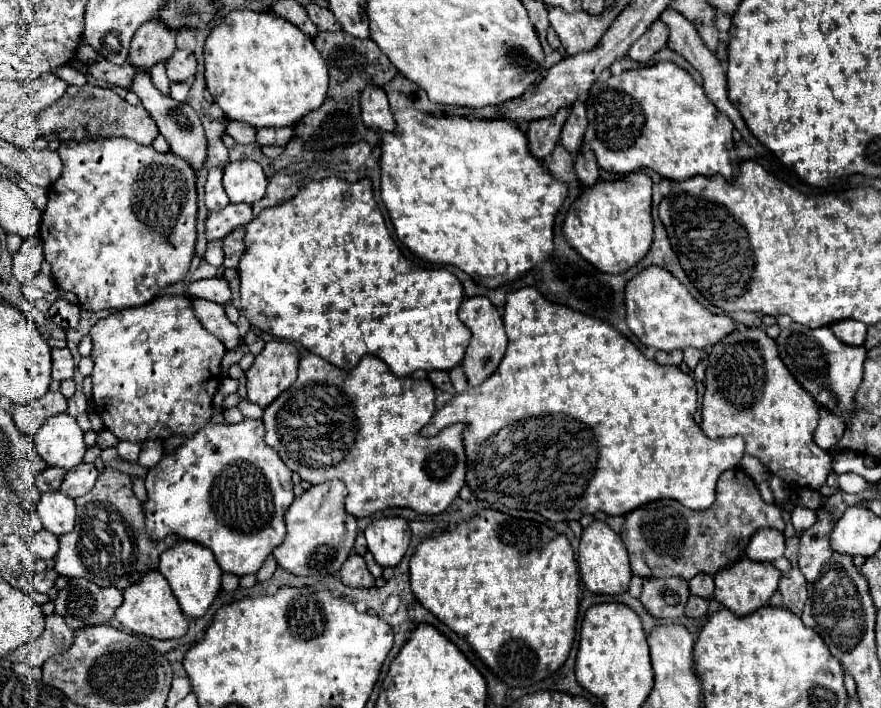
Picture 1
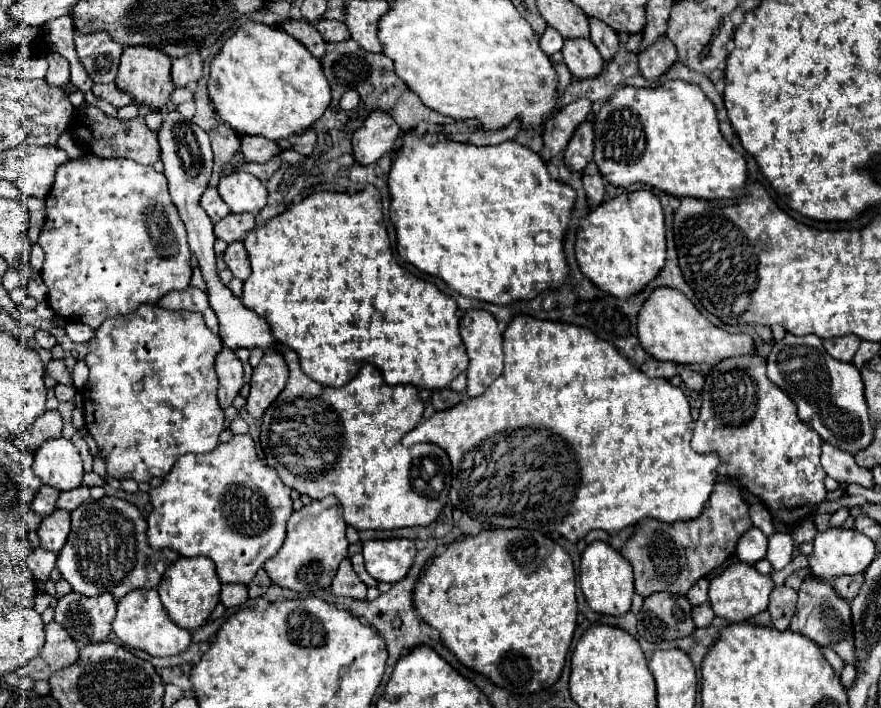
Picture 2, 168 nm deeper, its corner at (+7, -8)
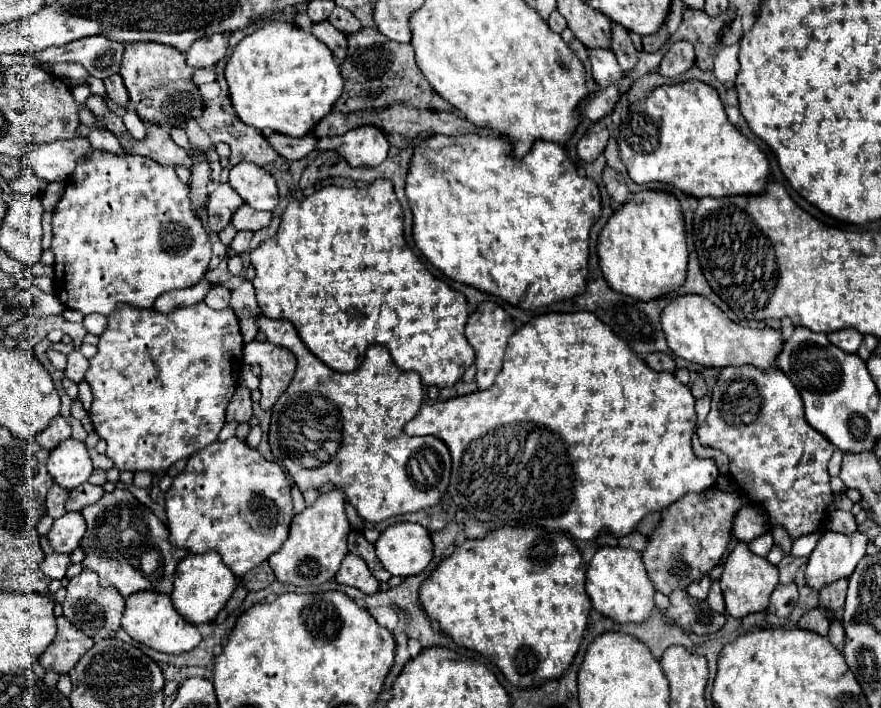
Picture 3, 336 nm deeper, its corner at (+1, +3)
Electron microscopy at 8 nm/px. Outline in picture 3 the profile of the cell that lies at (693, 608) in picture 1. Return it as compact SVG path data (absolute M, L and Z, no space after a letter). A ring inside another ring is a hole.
M719 581L711 583L711 591L709 591L709 597L707 597L707 603L709 603L709 607L713 611L725 613L725 601L723 601L723 593L721 593L721 587L719 587Z

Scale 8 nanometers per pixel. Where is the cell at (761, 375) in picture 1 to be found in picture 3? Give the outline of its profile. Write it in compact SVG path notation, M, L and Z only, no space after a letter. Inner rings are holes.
M751 365L721 369L711 395L709 423L701 425L697 435L701 445L721 449L729 457L731 477L751 499L751 503L757 503L765 509L771 527L783 527L791 539L799 539L801 535L815 533L827 519L827 507L833 499L827 463L835 447L821 433L809 427L803 415L803 399L799 391L777 367L767 371L759 371Z

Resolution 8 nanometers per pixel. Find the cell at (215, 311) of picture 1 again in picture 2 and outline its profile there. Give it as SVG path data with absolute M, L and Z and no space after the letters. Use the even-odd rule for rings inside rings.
M221 348L215 356L215 370L219 376L219 404L221 408L227 408L243 386L243 368L235 350Z

